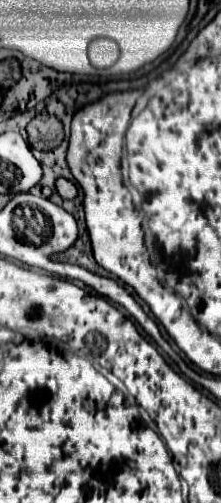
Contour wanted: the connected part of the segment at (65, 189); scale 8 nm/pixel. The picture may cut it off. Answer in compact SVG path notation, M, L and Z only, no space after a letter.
M58 178L58 180L56 180L56 190L58 190L58 194L60 194L64 200L74 200L76 194L78 194L76 186L74 186L70 180L66 180L66 178Z

